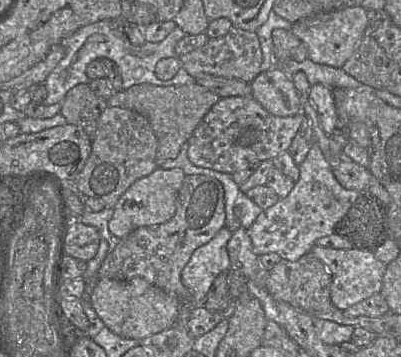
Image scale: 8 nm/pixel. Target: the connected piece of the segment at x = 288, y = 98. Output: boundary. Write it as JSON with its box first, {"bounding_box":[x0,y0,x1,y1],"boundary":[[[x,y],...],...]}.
{"bounding_box":[251,67,304,116],"boundary":[[[280,67],[262,71],[251,86],[252,97],[275,116],[294,116],[302,110],[304,98],[297,91],[292,77]]]}

